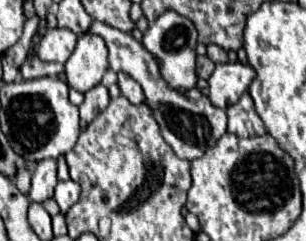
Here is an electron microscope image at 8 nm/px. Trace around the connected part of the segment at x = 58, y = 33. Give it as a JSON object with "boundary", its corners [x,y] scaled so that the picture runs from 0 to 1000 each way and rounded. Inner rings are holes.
{"boundary":[[[173,116],[147,133],[121,199],[121,232],[147,257],[219,257],[219,241],[245,207],[245,183],[252,141],[239,141],[219,116]]]}

